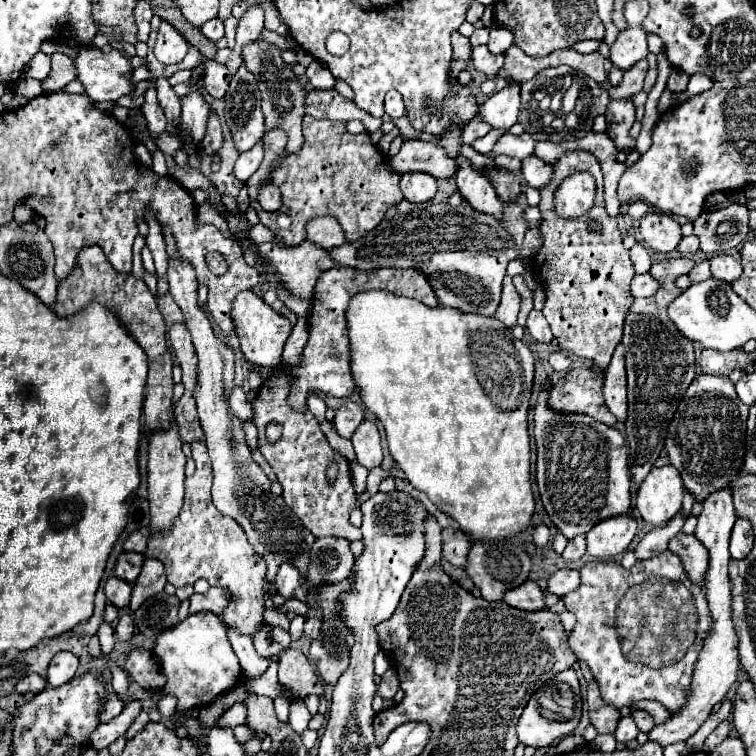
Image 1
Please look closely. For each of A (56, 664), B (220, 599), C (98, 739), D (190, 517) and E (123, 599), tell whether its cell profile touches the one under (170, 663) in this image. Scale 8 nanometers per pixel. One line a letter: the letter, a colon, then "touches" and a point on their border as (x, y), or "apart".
A: apart
B: touches (205, 611)
C: apart
D: touches (223, 620)
E: apart

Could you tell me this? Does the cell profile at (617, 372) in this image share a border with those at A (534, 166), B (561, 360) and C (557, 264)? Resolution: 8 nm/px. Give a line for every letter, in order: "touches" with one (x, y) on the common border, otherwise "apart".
A: apart
B: apart
C: touches (611, 357)

